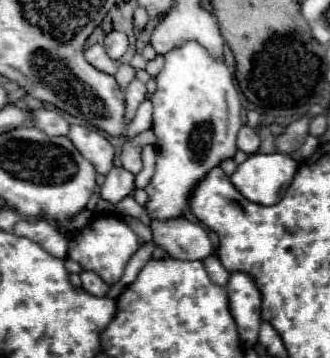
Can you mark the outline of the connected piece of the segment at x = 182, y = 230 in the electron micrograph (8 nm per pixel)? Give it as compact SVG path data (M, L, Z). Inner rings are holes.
M176 218L168 222L152 220L150 228L152 244L146 244L150 250L156 246L178 260L204 260L212 254L208 232L198 222L192 222L188 218Z

